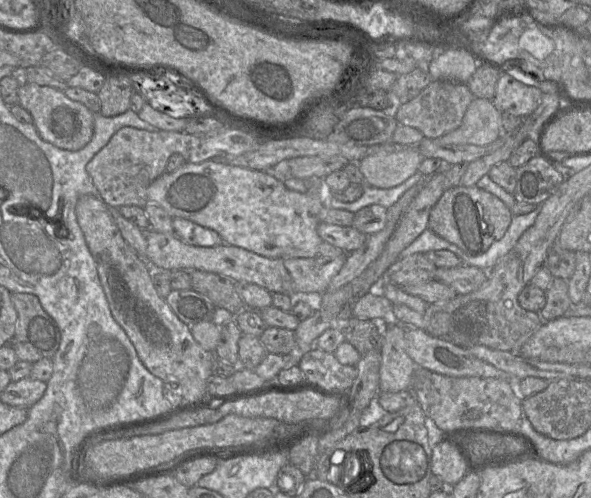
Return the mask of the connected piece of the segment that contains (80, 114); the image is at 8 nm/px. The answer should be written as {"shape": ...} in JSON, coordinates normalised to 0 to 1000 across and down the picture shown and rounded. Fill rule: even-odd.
{"shape":[[[44,167],[32,173],[30,209],[54,231],[56,249],[69,277],[102,299],[132,303],[157,275],[159,227],[139,207],[115,197],[108,183],[85,173]]]}

